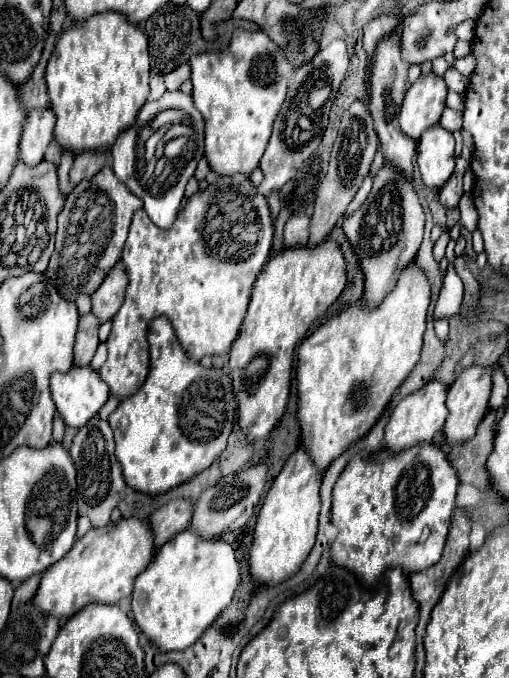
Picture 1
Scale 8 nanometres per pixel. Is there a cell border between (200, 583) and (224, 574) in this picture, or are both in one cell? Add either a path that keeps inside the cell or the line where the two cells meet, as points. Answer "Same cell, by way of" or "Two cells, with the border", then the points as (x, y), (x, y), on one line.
Same cell, by way of (222, 574)

